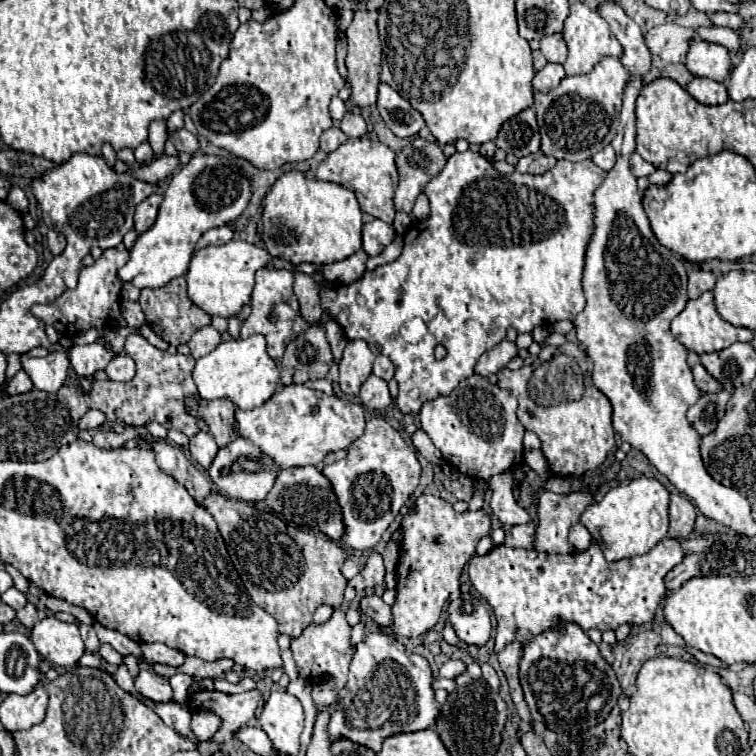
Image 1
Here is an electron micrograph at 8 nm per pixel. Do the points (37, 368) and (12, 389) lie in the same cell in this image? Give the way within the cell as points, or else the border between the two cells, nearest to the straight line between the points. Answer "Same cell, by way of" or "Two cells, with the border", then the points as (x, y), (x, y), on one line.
Two cells, with the border (22, 368), (25, 370), (25, 373), (27, 373), (27, 375), (31, 378), (34, 388)

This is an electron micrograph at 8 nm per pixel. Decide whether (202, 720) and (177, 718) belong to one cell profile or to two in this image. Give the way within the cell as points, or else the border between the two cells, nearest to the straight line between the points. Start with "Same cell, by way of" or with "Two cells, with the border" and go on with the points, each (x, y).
Two cells, with the border (192, 712), (190, 728), (193, 737), (196, 739), (197, 745)

